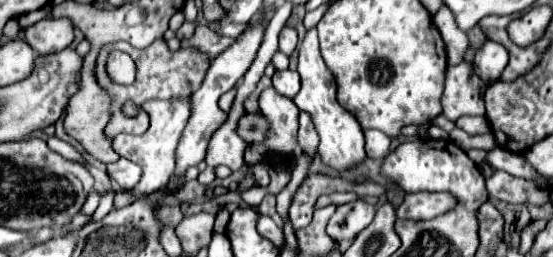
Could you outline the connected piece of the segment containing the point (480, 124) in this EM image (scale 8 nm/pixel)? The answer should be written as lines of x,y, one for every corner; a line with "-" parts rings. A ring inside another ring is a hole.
460,116
456,120
456,126
466,130
468,134
486,134
490,132
490,124
486,118
476,118
476,116

